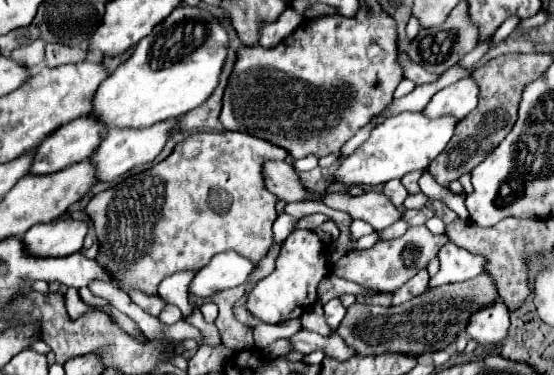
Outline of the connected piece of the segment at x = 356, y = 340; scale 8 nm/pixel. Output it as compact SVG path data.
M482 273L470 281L432 287L420 297L414 297L398 307L354 303L348 307L348 313L344 315L336 333L356 351L356 355L410 353L412 357L420 357L424 353L446 349L450 343L454 343L456 337L466 329L470 313L476 313L486 305L494 305L494 301L498 301L496 281L492 275Z

